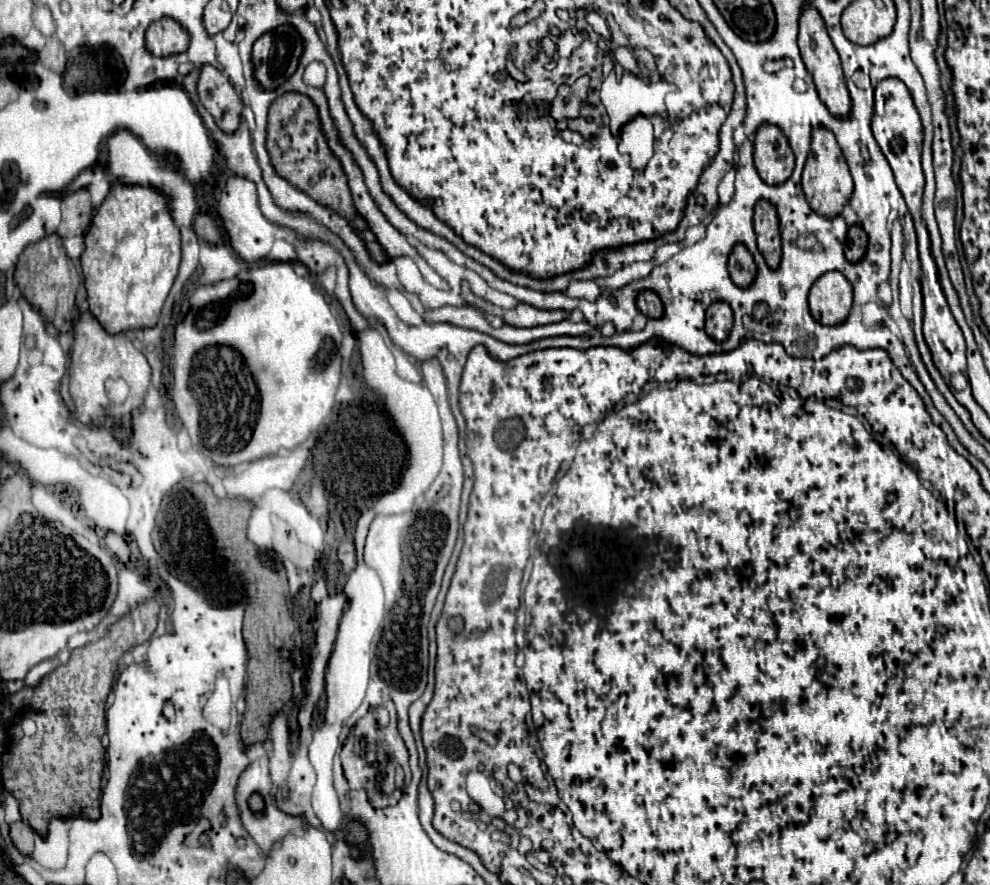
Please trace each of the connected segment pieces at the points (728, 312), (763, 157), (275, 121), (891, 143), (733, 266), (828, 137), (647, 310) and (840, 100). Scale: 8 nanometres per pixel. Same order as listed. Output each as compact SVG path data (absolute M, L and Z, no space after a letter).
M714 302L706 310L706 332L716 342L722 342L732 328L732 308L728 302Z
M762 124L754 136L754 164L766 184L784 182L794 168L792 148L774 124Z
M284 92L282 96L278 96L272 102L270 114L268 114L266 148L270 152L270 158L272 158L272 164L274 164L276 172L282 178L286 178L296 188L310 194L320 204L324 204L324 206L336 210L340 216L348 218L352 222L352 226L360 232L360 236L366 240L366 246L368 246L372 258L376 262L386 260L384 252L380 250L380 246L378 246L376 238L372 236L372 232L366 228L364 220L360 216L356 216L356 210L352 206L350 188L348 188L348 178L342 170L340 160L334 156L334 152L330 150L330 146L326 142L326 136L324 136L322 124L320 124L320 116L318 116L318 108L306 94Z
M884 78L874 88L874 116L872 116L872 132L874 138L890 162L890 168L896 178L896 186L902 192L906 206L912 214L912 220L920 218L920 204L922 204L922 190L924 190L924 174L920 168L920 152L922 152L922 124L920 116L914 108L912 96L902 80L898 78Z
M736 244L728 258L728 272L736 286L748 286L756 278L756 264L744 244Z
M816 128L812 132L810 156L802 172L802 188L804 188L806 200L812 206L812 210L822 216L838 216L844 204L848 202L848 198L852 196L852 176L848 172L846 158L842 156L836 136L828 128Z
M644 290L636 298L636 304L638 304L638 310L648 318L660 318L662 316L662 302L660 302L658 294L654 294L652 290Z
M810 4L802 6L798 46L800 46L800 54L802 54L802 60L806 64L806 70L814 78L816 90L820 94L820 100L828 106L828 110L834 116L846 116L848 110L850 110L850 96L848 96L848 90L846 90L846 84L844 84L840 58L838 58L838 52L836 52L834 44L830 42L830 36L826 32L826 26L824 26L824 20L822 20L820 12L814 6L810 6Z

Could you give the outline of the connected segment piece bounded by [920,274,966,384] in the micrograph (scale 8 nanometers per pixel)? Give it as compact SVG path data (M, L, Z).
M926 274L920 279L921 290L923 295L924 316L922 331L924 340L930 348L932 360L936 362L936 368L940 370L942 378L946 384L950 384L950 374L952 372L966 372L966 344L964 336L946 304L946 296L938 284L938 278L928 278Z

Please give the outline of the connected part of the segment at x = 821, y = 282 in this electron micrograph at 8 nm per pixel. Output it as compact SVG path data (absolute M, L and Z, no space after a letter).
M826 272L812 284L808 302L820 324L838 324L852 308L852 284L842 272Z

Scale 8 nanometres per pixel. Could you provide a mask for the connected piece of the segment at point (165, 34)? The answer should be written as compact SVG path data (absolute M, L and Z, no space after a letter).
M162 18L148 26L146 30L146 48L154 56L180 54L188 48L190 34L174 18Z

